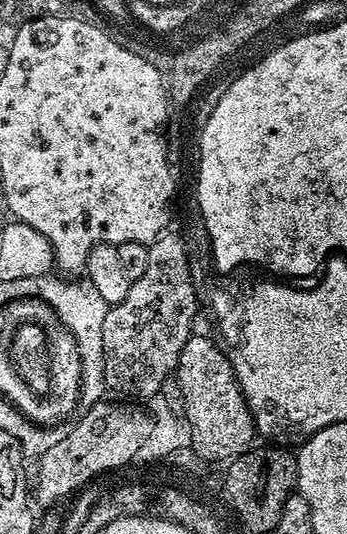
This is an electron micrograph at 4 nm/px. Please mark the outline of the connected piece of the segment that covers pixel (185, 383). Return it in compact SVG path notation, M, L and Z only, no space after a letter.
M190 337L180 352L176 377L180 384L180 392L184 392L185 425L194 433L196 447L208 458L225 458L229 454L246 454L251 450L255 445L256 431L254 418L250 415L246 398L242 394L242 385L238 383L238 377L234 374L234 365L230 363L227 351L214 341L213 337Z

